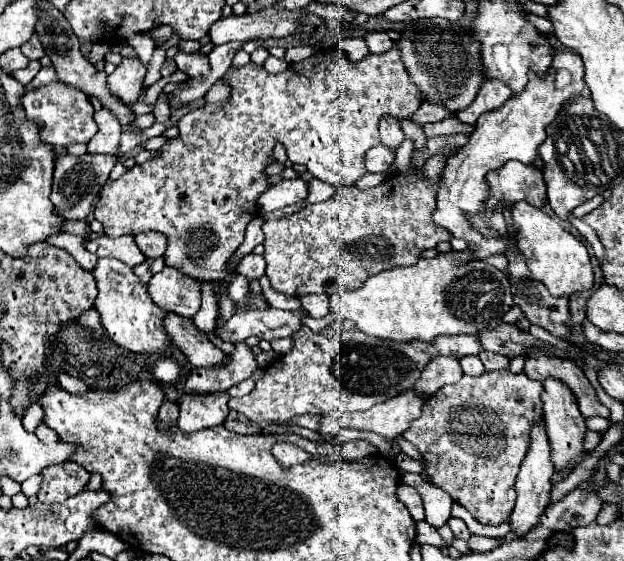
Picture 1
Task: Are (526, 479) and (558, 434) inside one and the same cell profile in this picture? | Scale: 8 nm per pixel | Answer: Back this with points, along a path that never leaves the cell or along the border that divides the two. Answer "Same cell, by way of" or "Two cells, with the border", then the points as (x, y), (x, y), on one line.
Two cells, with the border (542, 419), (544, 420), (546, 426), (547, 436), (549, 437), (549, 442), (552, 448), (552, 459), (555, 465), (555, 470), (557, 472)

